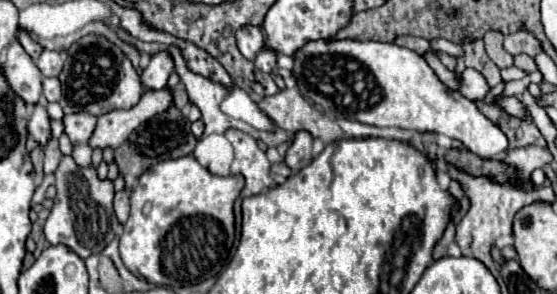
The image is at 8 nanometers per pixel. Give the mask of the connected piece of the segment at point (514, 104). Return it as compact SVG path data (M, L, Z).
M495 96L491 104L499 106L503 112L507 112L513 118L525 118L527 114L527 106L517 96Z

